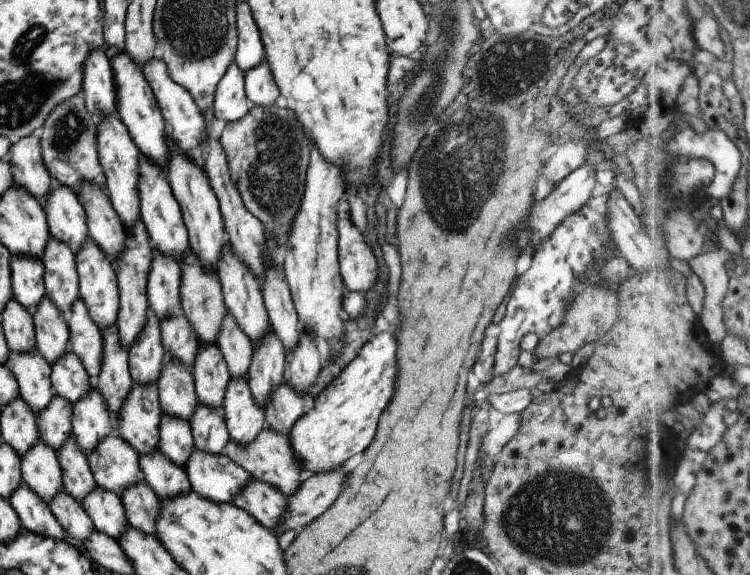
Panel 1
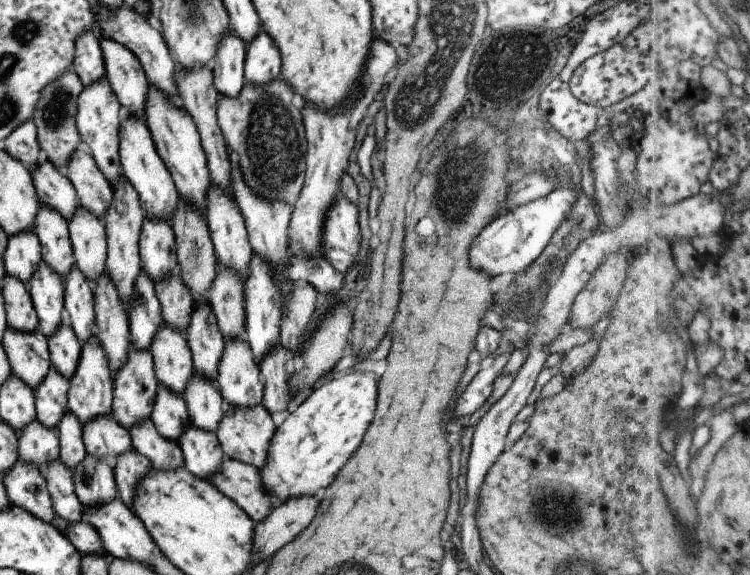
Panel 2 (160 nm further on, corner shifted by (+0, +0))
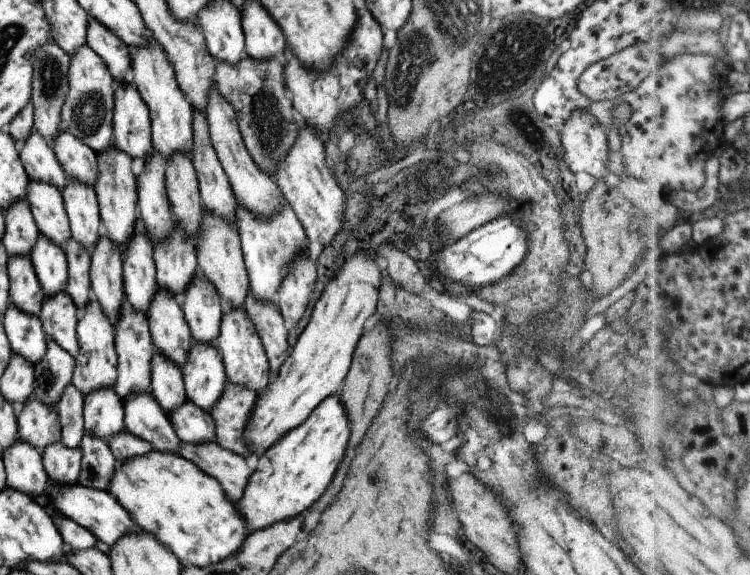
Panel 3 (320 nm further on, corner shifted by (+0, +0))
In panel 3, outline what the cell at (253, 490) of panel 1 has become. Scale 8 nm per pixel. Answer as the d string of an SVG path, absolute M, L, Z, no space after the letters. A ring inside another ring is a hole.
M214 440L203 443L180 441L178 453L212 476L220 484L229 502L235 504L242 497L247 479L252 473L245 465L243 456L219 446Z

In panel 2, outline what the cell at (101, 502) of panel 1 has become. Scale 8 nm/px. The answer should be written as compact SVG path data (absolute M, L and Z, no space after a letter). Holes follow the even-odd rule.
M86 454L74 466L72 480L75 496L83 508L106 503L117 496L113 467L101 457Z

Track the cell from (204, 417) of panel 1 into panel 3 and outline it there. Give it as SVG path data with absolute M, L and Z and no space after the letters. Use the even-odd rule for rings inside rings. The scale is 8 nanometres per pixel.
M192 342L180 371L182 372L182 383L187 400L195 403L195 406L204 411L210 412L227 382L218 349L212 343Z

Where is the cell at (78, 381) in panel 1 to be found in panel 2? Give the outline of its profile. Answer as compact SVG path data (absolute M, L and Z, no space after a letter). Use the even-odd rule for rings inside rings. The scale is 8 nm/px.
M65 319L53 334L46 336L46 343L50 364L57 369L61 376L69 378L77 366L81 342L79 342Z

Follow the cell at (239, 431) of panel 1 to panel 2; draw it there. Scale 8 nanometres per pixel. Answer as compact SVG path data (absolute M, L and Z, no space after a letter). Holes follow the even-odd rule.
M243 337L224 341L223 350L216 368L215 385L225 400L225 406L256 405L262 402L262 381L260 370L249 343Z

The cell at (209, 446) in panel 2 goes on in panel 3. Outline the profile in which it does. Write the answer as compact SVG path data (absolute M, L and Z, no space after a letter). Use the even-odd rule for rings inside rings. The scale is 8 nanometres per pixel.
M189 400L168 415L169 422L177 435L184 443L203 443L213 441L214 422L209 412L195 406Z

